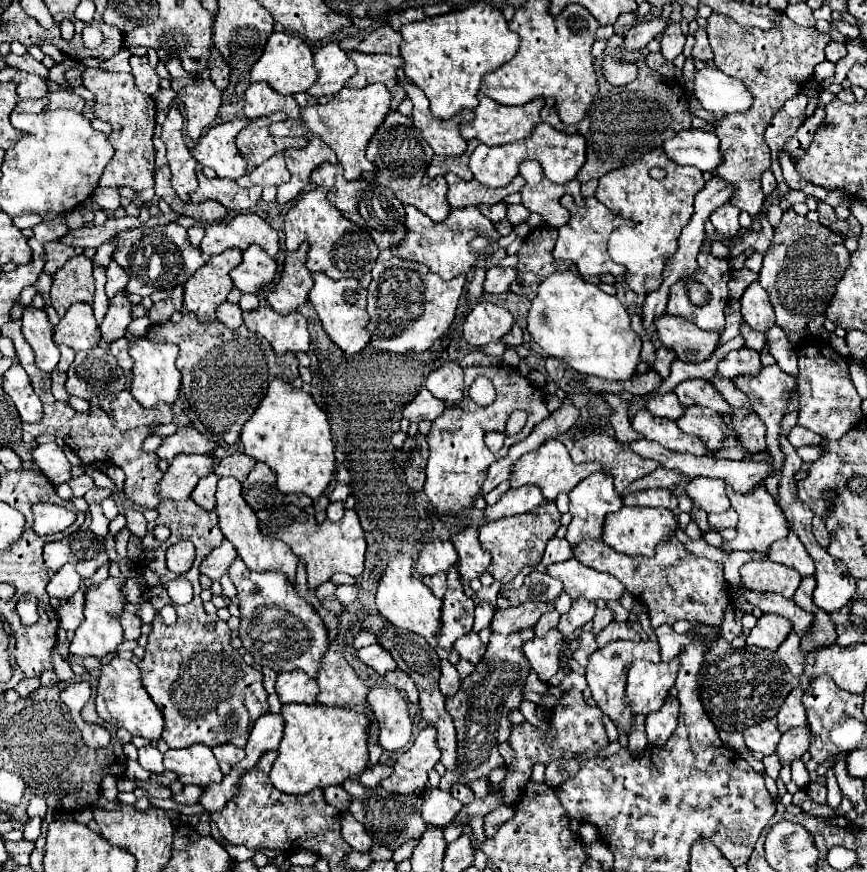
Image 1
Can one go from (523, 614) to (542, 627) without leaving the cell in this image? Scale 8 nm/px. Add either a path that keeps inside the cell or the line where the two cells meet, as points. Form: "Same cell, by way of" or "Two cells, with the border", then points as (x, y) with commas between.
Two cells, with the border (534, 628), (534, 625), (538, 623), (539, 618), (542, 615), (544, 615), (544, 613), (555, 610)

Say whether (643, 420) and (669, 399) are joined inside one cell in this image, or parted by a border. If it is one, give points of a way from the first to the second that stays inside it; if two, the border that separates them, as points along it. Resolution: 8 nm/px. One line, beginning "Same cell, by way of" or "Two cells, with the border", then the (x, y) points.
Two cells, with the border (643, 406), (646, 409), (649, 409), (656, 417), (665, 417), (667, 420), (672, 420), (675, 422)

